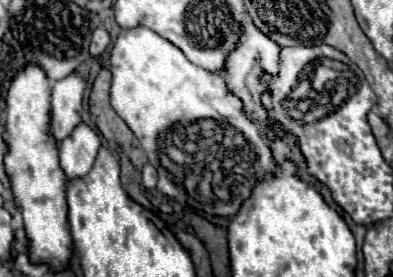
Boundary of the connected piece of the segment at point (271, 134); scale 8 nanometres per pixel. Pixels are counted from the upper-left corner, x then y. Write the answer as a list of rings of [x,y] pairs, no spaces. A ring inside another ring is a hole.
[[[252,21],[244,23],[242,25],[242,33],[240,33],[240,39],[238,39],[238,47],[228,55],[226,59],[226,65],[224,65],[224,71],[222,71],[222,77],[226,81],[226,87],[228,87],[228,93],[242,99],[244,107],[244,115],[254,121],[256,125],[260,125],[260,135],[268,141],[274,141],[278,137],[282,137],[282,131],[284,127],[278,123],[278,121],[270,121],[270,111],[262,105],[262,95],[264,93],[270,93],[268,85],[264,83],[264,73],[276,77],[278,75],[278,69],[280,69],[280,51],[282,47],[272,41],[270,37],[266,37]]]

